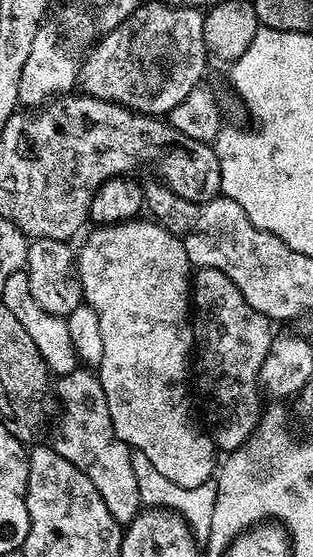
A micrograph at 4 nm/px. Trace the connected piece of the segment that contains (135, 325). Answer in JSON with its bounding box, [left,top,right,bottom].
[74,219,210,491]

